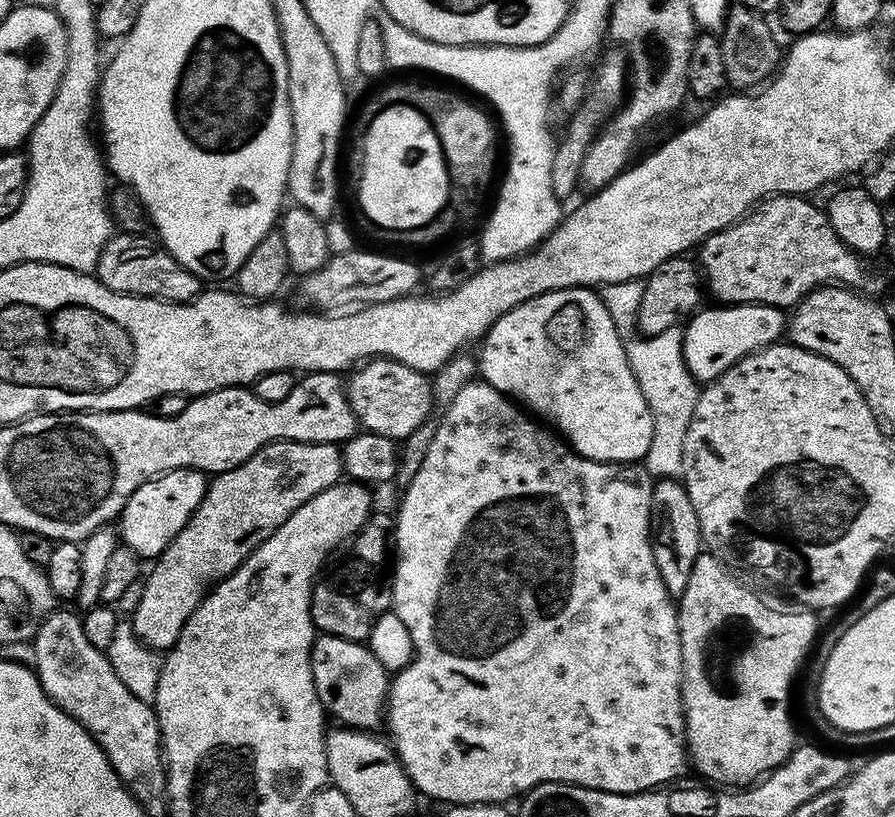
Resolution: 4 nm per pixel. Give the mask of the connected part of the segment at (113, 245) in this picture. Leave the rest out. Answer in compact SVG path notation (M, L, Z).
M116 234L106 242L94 269L94 275L102 282L102 286L127 296L149 296L155 300L169 300L175 304L186 304L200 295L200 277L186 270L186 266L178 263L163 244L149 236Z

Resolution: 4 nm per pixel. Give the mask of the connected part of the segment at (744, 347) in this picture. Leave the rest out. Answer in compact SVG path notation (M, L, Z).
M726 304L715 307L701 307L682 328L684 361L698 382L718 378L730 370L734 362L768 344L777 343L786 332L785 313L770 304Z

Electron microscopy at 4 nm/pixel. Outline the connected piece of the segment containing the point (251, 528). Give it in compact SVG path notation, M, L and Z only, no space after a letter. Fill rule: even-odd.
M275 440L262 450L250 454L246 462L234 466L225 472L217 472L209 479L208 489L194 514L178 530L178 534L166 546L161 556L155 557L152 569L147 569L143 577L144 589L136 600L136 609L132 612L130 623L132 632L148 648L167 650L174 646L178 634L182 634L182 626L186 626L188 616L204 601L210 589L225 580L240 563L252 553L298 506L310 502L322 490L333 488L341 483L345 475L344 454L334 444L311 444L297 440Z

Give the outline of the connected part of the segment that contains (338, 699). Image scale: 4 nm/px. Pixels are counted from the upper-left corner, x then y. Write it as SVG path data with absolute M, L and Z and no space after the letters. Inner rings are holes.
M327 634L317 635L316 641L312 643L310 666L314 674L314 690L324 706L325 713L336 712L337 718L340 719L337 721L346 728L376 730L379 724L381 727L388 707L390 673L388 669L382 666L382 662L378 662L378 658L374 658L372 649L368 647L367 643Z

